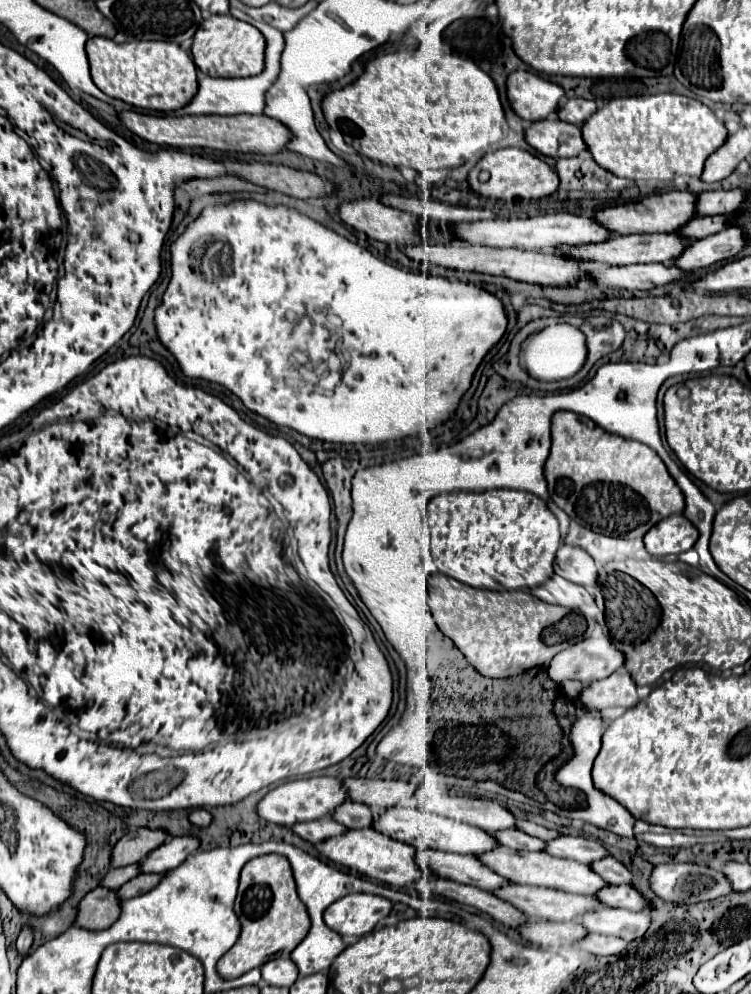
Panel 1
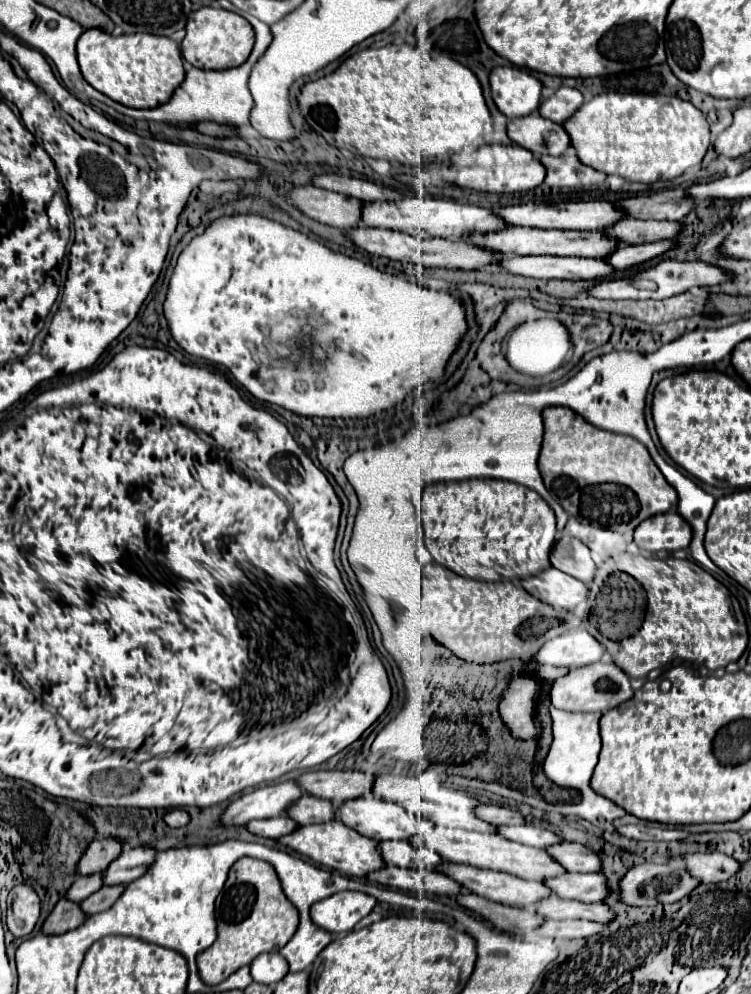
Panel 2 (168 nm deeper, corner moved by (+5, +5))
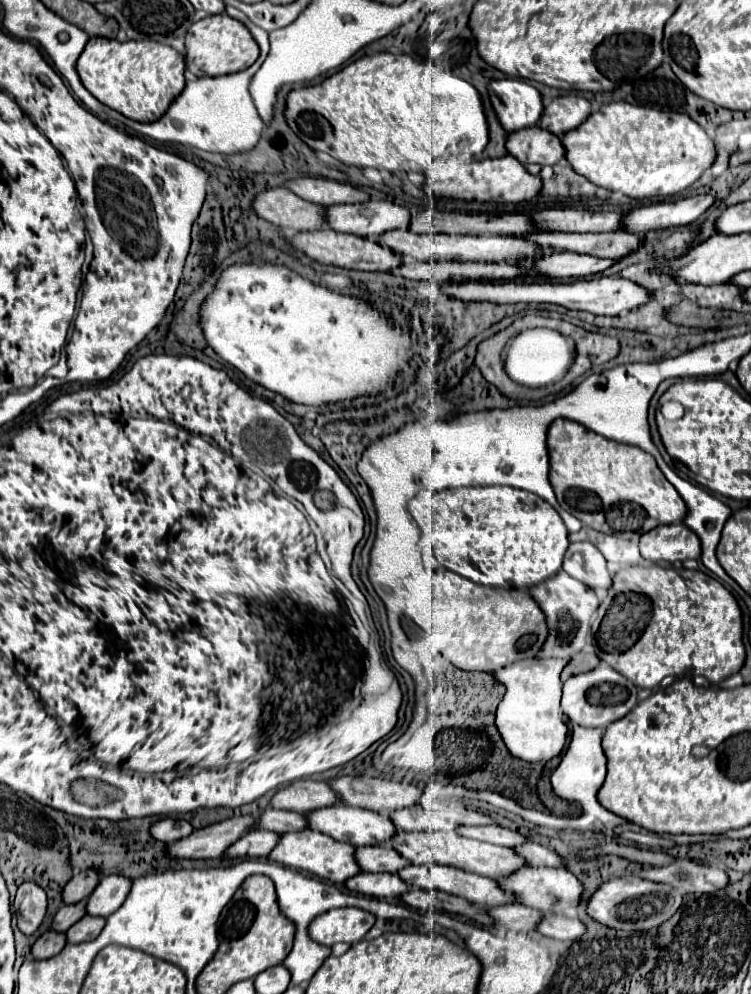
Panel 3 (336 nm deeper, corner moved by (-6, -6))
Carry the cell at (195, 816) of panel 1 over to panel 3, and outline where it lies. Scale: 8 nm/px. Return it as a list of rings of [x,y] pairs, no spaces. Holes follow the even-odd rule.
[[[165,817],[151,825],[151,837],[161,843],[175,843],[181,837],[187,837],[191,831],[193,827],[187,821],[173,817]]]

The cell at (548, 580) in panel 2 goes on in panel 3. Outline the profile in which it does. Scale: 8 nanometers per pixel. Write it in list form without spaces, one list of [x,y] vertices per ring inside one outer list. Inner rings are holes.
[[[561,569],[559,573],[555,573],[555,577],[549,577],[547,581],[543,581],[539,585],[533,585],[529,589],[529,593],[537,601],[537,605],[543,609],[543,613],[547,617],[547,627],[549,627],[547,641],[545,641],[543,649],[539,649],[537,657],[569,659],[575,653],[579,653],[585,647],[585,639],[587,639],[587,633],[591,629],[593,613],[599,607],[595,591],[591,587],[587,587],[585,583],[573,579],[571,575],[567,575]]]

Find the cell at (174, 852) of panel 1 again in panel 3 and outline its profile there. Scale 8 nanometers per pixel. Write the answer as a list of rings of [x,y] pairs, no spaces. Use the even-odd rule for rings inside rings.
[[[107,875],[99,881],[93,893],[87,897],[85,913],[91,917],[109,917],[125,901],[131,889],[131,881],[121,875]]]

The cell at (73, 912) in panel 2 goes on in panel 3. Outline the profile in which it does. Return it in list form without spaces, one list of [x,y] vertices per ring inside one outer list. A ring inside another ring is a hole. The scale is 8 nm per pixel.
[[[47,931],[43,933],[31,947],[31,955],[33,959],[49,959],[55,957],[57,953],[63,951],[65,947],[65,933],[55,933],[55,931]]]

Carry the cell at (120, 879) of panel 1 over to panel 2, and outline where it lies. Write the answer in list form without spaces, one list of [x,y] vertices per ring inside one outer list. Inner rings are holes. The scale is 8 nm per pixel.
[[[90,874],[90,876],[80,876],[68,890],[66,898],[72,902],[82,902],[90,894],[98,892],[104,886],[104,874]]]

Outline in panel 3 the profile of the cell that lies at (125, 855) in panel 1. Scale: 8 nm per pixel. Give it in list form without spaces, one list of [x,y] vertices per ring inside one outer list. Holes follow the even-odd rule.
[[[95,869],[75,873],[71,881],[63,887],[63,903],[73,905],[87,899],[97,883],[99,883],[99,873],[95,873]]]

